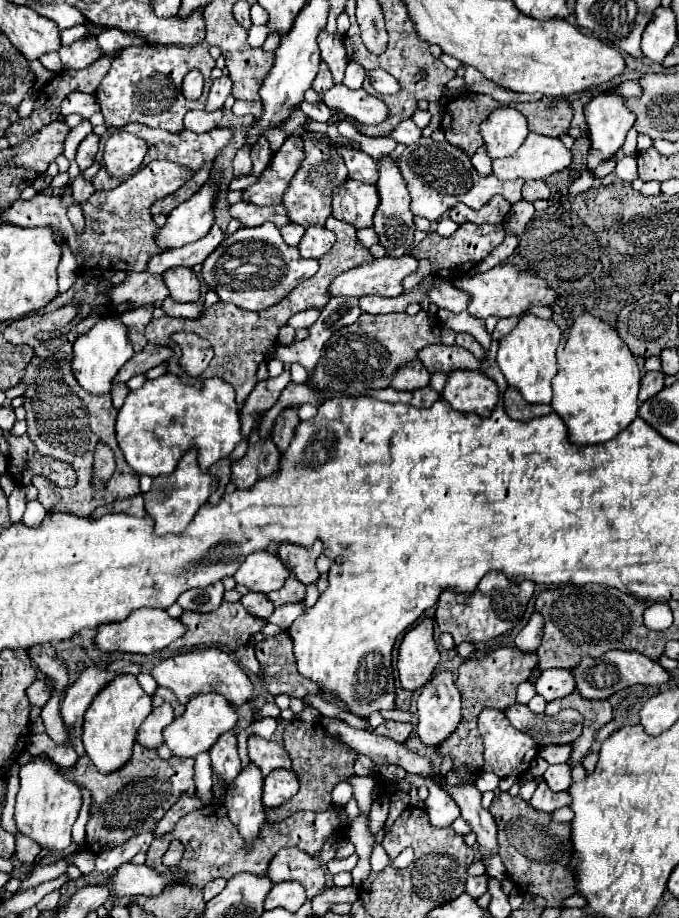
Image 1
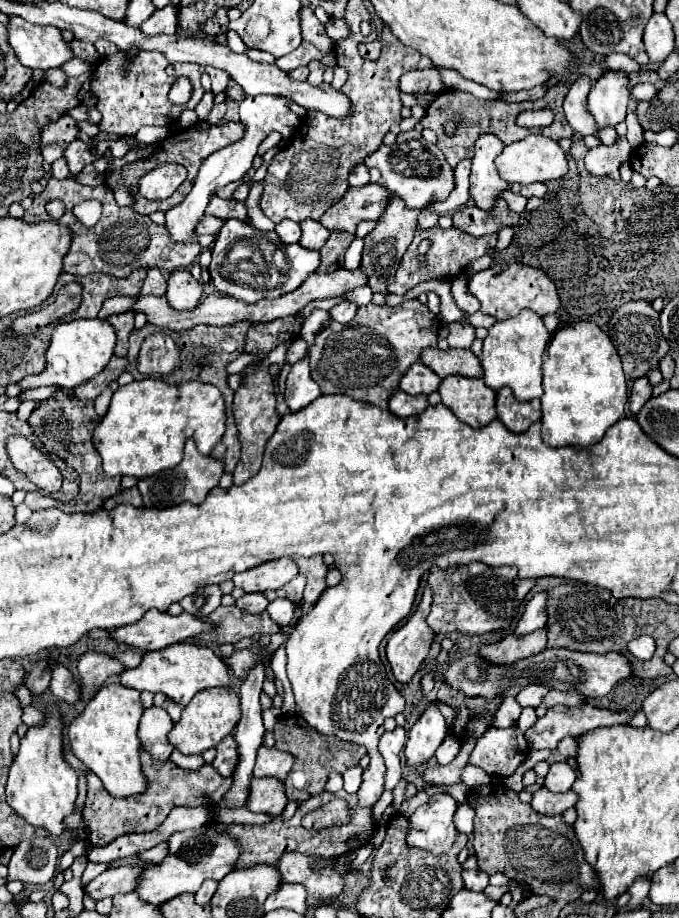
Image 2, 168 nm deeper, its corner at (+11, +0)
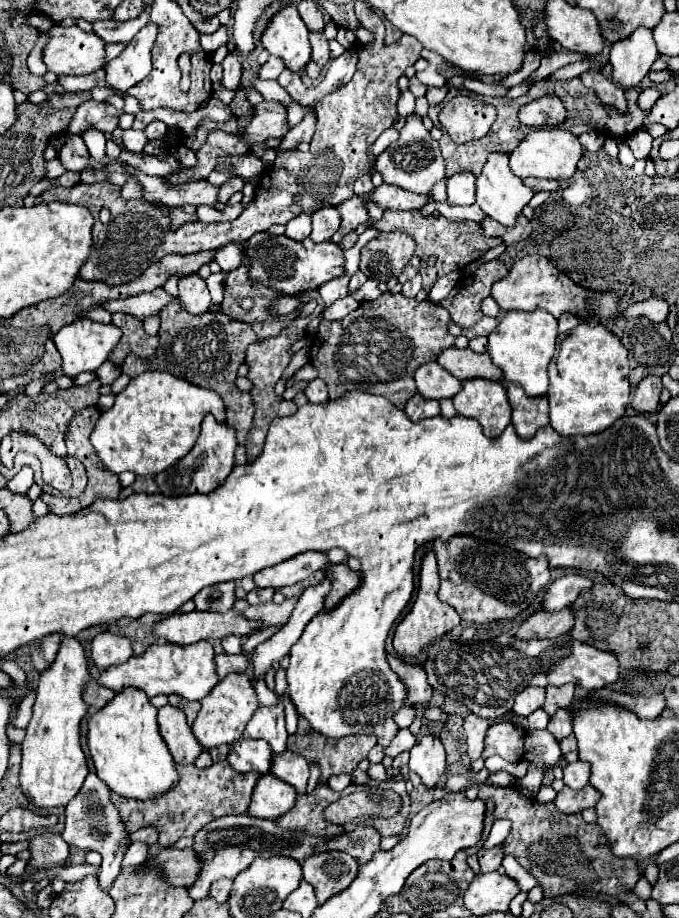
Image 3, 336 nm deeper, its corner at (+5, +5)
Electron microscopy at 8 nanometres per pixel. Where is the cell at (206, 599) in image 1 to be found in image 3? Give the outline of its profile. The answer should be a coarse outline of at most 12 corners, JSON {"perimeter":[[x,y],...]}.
{"perimeter":[[235,582],[203,588],[193,602],[197,610],[233,608]]}

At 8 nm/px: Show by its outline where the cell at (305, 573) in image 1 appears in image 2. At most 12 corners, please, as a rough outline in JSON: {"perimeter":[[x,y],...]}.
{"perimeter":[[321,555],[293,557],[307,585],[303,603],[311,607],[325,585]]}

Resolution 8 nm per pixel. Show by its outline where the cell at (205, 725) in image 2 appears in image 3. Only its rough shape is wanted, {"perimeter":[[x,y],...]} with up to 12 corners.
{"perimeter":[[247,674],[225,676],[193,722],[205,750],[239,740],[257,692]]}

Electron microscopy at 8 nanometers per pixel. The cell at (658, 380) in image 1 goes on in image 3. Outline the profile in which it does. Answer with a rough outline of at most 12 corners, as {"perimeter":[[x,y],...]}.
{"perimeter":[[647,376],[635,388],[631,408],[643,414],[659,410],[659,376]]}

